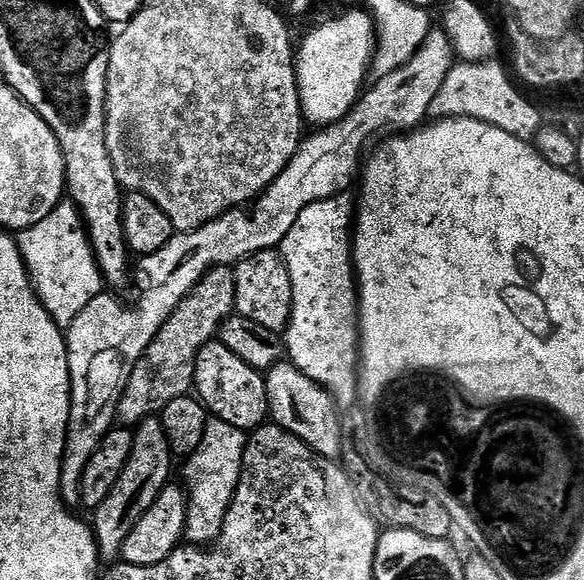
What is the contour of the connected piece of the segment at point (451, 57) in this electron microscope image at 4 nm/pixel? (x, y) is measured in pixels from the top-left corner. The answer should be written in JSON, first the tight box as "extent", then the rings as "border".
{"extent":[62,29,456,504],"border":[[[442,29],[431,30],[412,61],[377,80],[371,91],[370,88],[363,90],[354,108],[343,119],[303,138],[280,177],[276,177],[276,181],[272,181],[272,185],[258,196],[250,219],[245,219],[241,210],[227,211],[200,229],[175,233],[164,249],[141,256],[136,263],[138,304],[135,307],[125,307],[110,293],[88,301],[80,317],[76,317],[65,332],[70,366],[70,420],[66,452],[62,458],[63,503],[81,504],[78,490],[84,465],[92,461],[92,453],[96,453],[102,438],[115,426],[118,402],[128,385],[132,369],[156,333],[160,333],[168,317],[172,317],[180,301],[188,297],[191,289],[213,267],[230,267],[241,263],[249,255],[281,248],[284,237],[306,206],[349,192],[353,183],[355,186],[366,142],[390,132],[409,133],[423,126],[430,114],[432,99],[455,64],[456,54],[449,37]]]}

